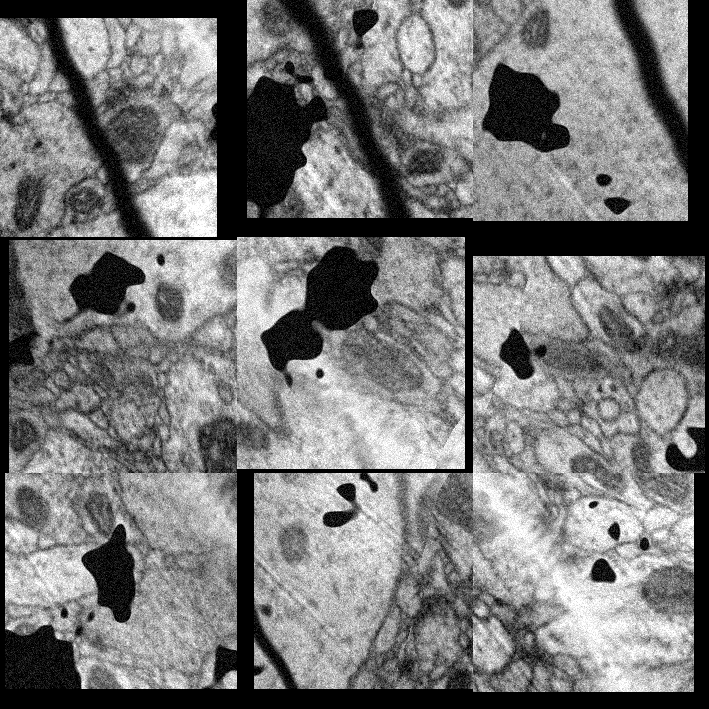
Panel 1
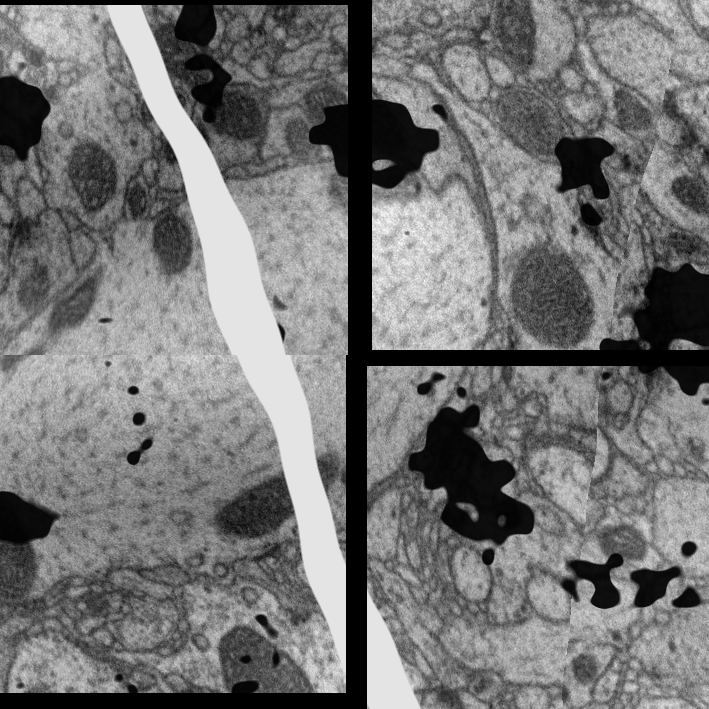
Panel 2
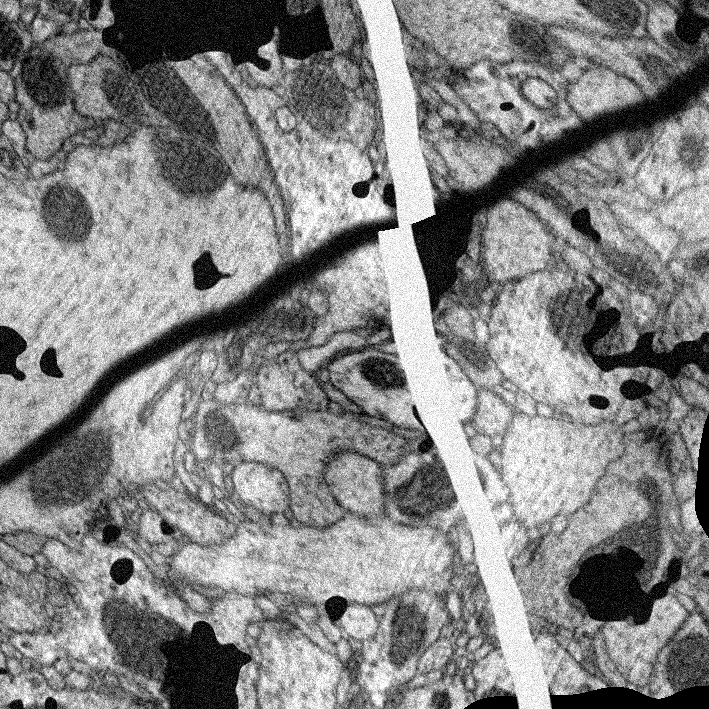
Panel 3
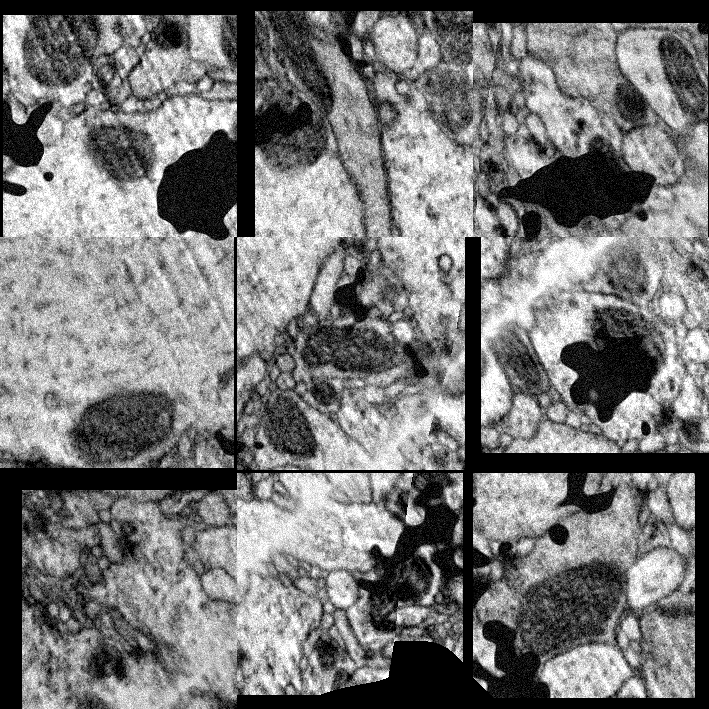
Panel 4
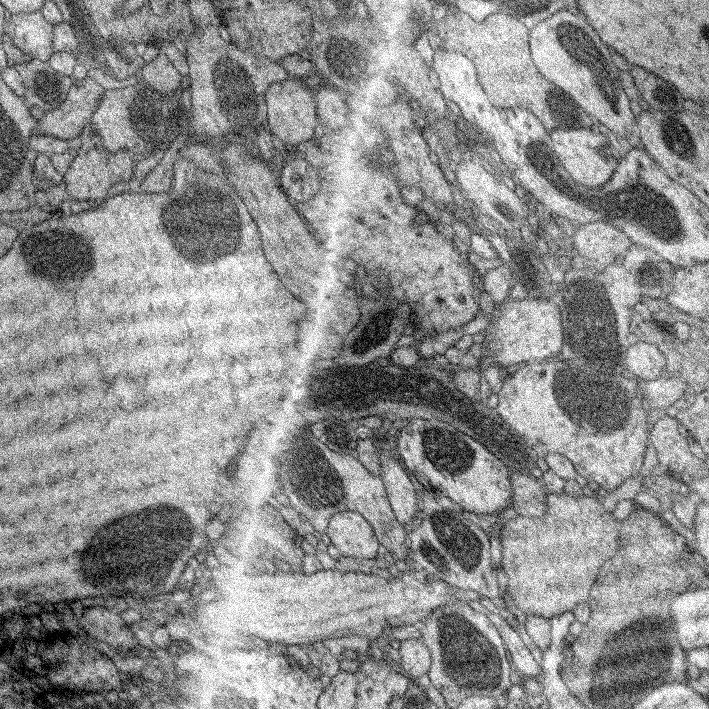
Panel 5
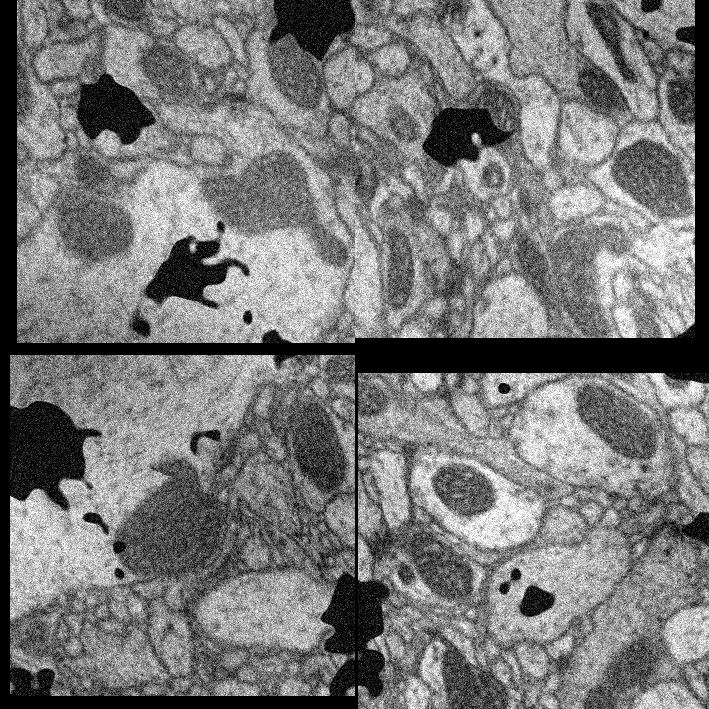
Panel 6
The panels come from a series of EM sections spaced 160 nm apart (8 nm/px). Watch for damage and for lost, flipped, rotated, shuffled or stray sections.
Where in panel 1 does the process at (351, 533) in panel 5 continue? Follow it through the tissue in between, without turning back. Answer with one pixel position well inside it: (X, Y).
(417, 44)

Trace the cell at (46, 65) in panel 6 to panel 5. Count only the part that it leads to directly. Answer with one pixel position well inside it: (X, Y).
(66, 122)

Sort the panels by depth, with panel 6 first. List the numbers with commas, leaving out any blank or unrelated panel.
6, 5, 4, 3, 2, 1

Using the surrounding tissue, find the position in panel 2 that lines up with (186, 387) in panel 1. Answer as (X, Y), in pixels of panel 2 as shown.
(209, 606)

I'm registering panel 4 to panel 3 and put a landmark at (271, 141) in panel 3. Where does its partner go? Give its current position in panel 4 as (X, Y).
(392, 119)

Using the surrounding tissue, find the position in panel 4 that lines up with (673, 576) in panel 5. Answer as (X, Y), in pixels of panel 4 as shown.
(624, 536)

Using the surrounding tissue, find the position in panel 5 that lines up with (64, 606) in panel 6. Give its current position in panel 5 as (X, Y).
(16, 623)

